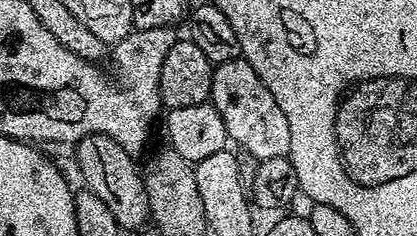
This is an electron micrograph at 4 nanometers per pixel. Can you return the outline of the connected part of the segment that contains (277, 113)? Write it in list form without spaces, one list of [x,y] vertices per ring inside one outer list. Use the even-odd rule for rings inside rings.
[[[240,56],[228,62],[220,62],[212,69],[209,101],[217,108],[217,112],[221,112],[228,139],[234,145],[236,142],[240,151],[252,153],[260,160],[286,158],[290,155],[289,120],[285,120],[285,112],[246,58]]]

